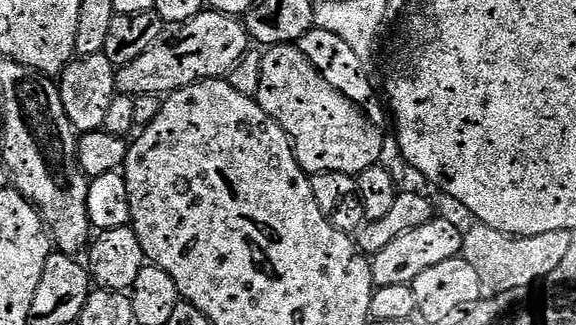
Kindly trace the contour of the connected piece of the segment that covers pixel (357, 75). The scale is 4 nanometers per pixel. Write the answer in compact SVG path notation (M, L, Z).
M312 30L293 43L268 48L261 56L259 89L256 100L277 122L293 144L293 152L301 168L310 176L350 175L356 177L369 167L382 162L385 153L387 111L373 96L366 64L355 55L347 42L333 33Z

